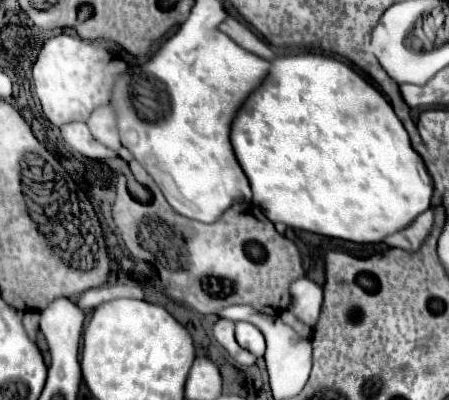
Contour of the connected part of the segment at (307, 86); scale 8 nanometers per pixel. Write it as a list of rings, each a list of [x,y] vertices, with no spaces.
[[[289,54],[289,56],[279,56],[271,60],[271,68],[267,78],[261,82],[257,90],[249,94],[249,98],[243,102],[239,108],[233,124],[231,124],[231,146],[237,156],[237,162],[241,164],[243,172],[249,178],[251,190],[253,190],[253,204],[261,206],[265,216],[277,224],[285,224],[289,228],[297,230],[307,230],[315,234],[325,234],[329,238],[341,238],[349,242],[359,242],[359,244],[371,244],[371,242],[381,242],[385,236],[401,230],[405,224],[411,224],[415,216],[425,212],[431,206],[431,196],[433,196],[433,180],[421,160],[421,156],[411,148],[409,134],[403,128],[401,120],[393,112],[391,104],[383,98],[379,90],[375,90],[367,80],[363,80],[353,68],[347,64],[323,56],[323,54]]]

